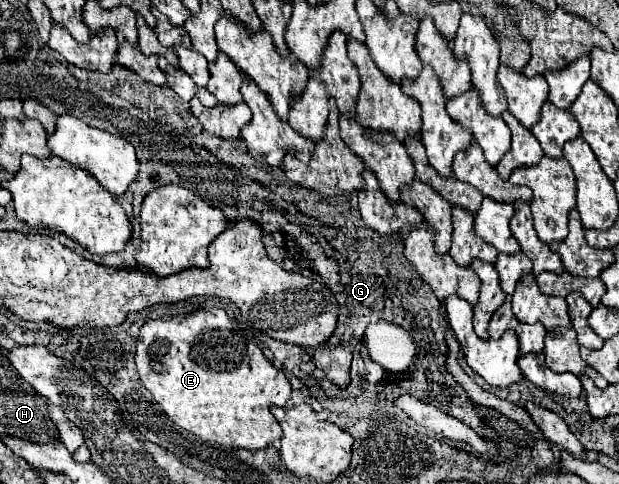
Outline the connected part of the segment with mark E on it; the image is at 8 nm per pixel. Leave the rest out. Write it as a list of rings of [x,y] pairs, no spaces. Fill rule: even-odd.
[[[176,303],[168,317],[152,319],[142,325],[136,343],[136,371],[144,387],[160,403],[164,413],[182,429],[224,447],[266,449],[282,437],[282,427],[274,419],[270,405],[286,405],[290,399],[290,383],[252,341],[242,341],[226,311],[188,309],[188,303]]]

